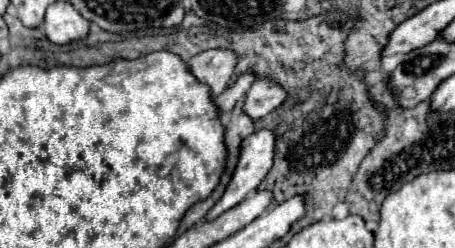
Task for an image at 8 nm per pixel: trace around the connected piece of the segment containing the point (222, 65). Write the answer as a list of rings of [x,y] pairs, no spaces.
[[[206,49],[194,55],[188,65],[194,77],[206,83],[212,89],[212,95],[218,97],[234,75],[236,53],[232,49]]]

